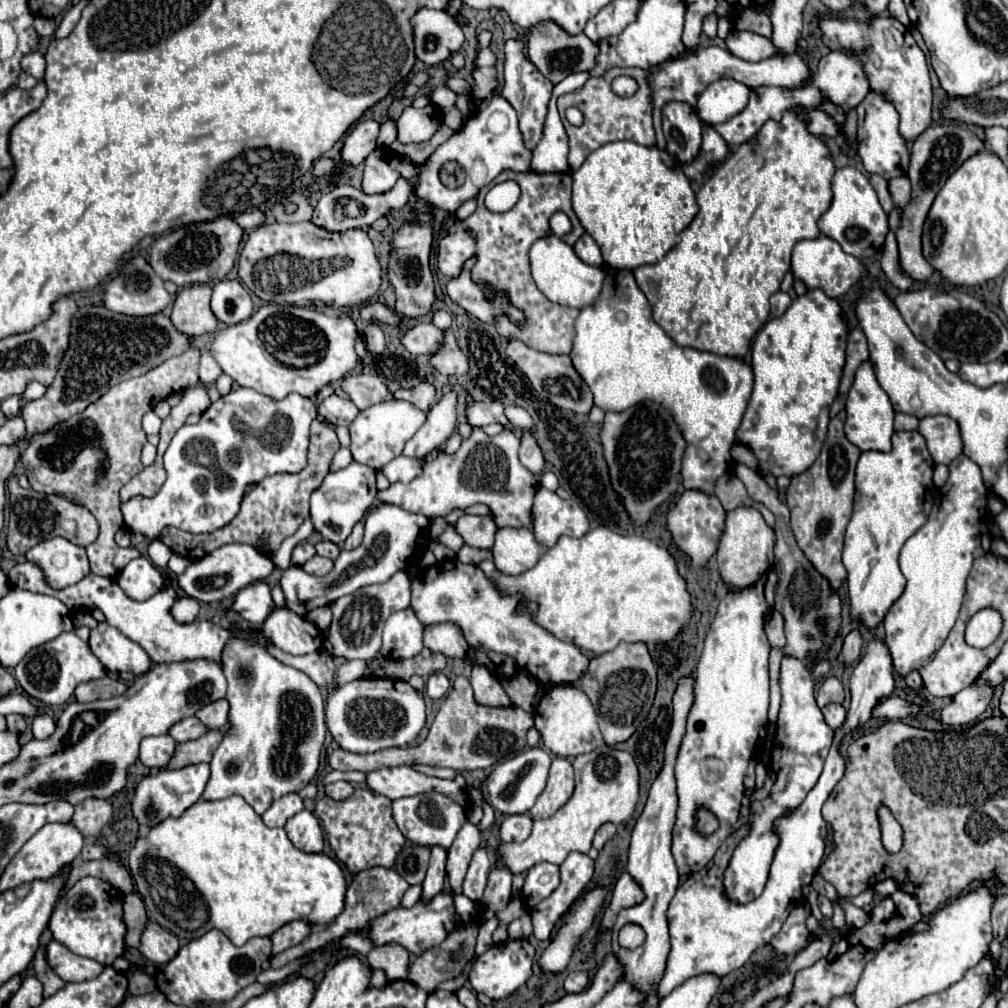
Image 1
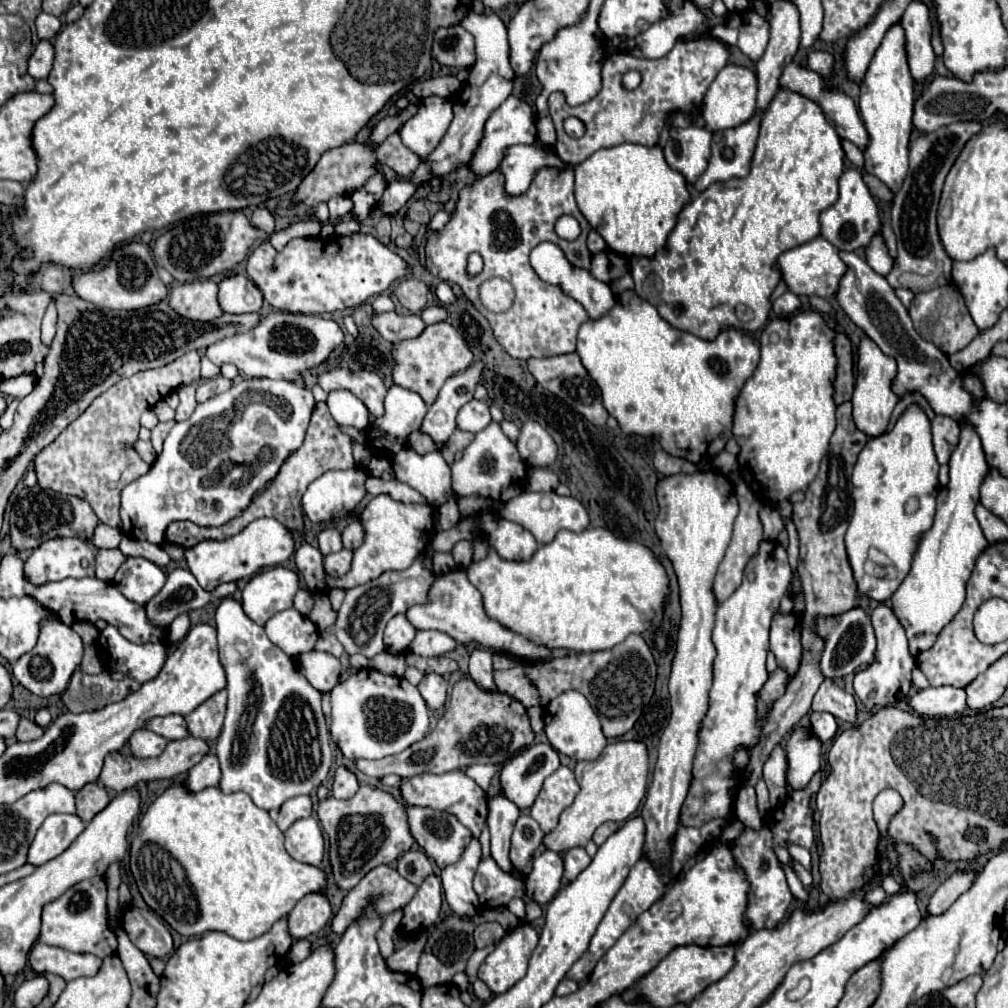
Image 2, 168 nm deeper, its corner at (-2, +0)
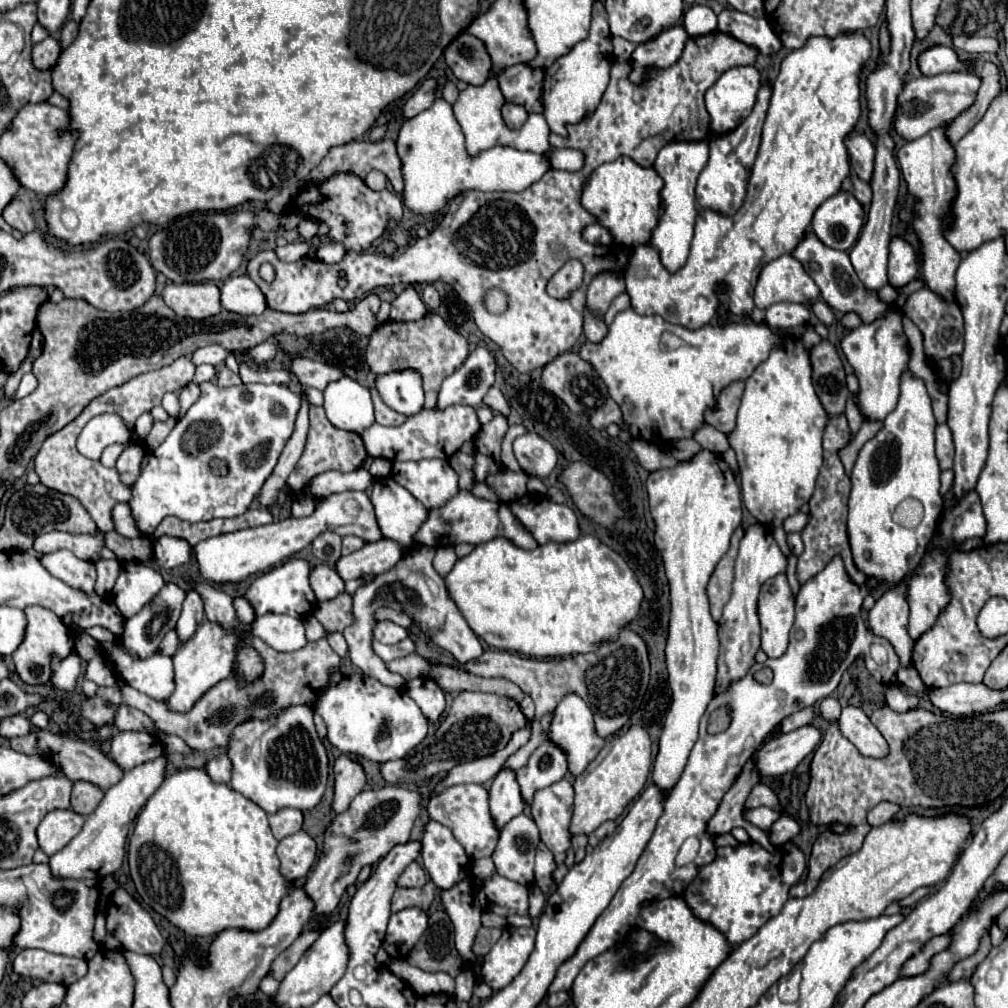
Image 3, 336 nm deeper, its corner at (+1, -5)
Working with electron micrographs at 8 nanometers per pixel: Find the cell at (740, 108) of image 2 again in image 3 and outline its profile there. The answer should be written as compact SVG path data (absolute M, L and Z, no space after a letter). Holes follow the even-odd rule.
M743 65L743 67L733 67L725 71L705 93L705 107L711 117L711 131L713 135L723 135L733 131L753 109L757 89L761 85L761 75L755 67Z

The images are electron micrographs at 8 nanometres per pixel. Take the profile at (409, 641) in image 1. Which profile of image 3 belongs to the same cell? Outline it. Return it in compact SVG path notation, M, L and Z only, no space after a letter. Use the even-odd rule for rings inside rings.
M379 621L377 627L375 627L375 633L373 633L373 635L375 635L375 639L377 639L379 643L395 645L395 643L407 639L409 633L407 633L407 629L399 627L399 625L391 623L391 621Z

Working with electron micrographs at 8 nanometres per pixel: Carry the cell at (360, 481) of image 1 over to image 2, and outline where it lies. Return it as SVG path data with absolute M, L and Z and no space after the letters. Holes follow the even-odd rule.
M356 466L350 470L330 470L330 472L322 474L308 486L308 490L302 496L304 514L312 522L320 524L320 522L328 522L328 520L340 520L340 518L344 518L344 514L354 512L358 508L358 504L362 502L362 498L366 496L366 488L364 488L366 476L368 476L368 470L362 466Z

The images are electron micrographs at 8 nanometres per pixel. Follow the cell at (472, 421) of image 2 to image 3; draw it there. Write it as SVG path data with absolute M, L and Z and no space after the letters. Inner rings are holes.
M451 405L443 413L435 409L423 409L409 417L399 427L383 427L373 423L361 433L367 455L385 457L389 461L421 461L421 459L449 459L465 441L471 441L481 429L477 411L469 405Z

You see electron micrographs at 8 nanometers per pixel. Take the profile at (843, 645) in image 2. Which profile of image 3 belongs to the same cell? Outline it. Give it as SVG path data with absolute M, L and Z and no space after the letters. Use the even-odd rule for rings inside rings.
M835 557L827 565L827 569L823 569L811 581L801 585L799 595L797 595L797 605L795 605L795 625L791 629L789 649L783 657L767 659L767 663L765 663L769 669L773 669L773 675L775 675L773 681L769 685L763 685L753 677L753 673L749 673L747 677L743 677L743 681L737 681L735 685L731 685L731 689L727 693L713 697L713 701L709 703L709 707L701 719L699 739L689 755L683 777L679 779L675 789L667 795L663 815L659 817L657 829L655 829L651 841L647 843L643 855L639 857L635 871L623 881L623 885L619 887L619 891L611 899L609 907L599 915L599 919L591 927L589 935L579 945L577 953L559 967L557 977L549 987L549 993L569 991L575 977L579 975L579 971L583 969L583 965L587 961L591 961L597 955L605 953L607 949L613 949L619 943L623 943L627 933L635 927L635 921L637 921L645 901L653 903L653 901L663 901L667 897L683 895L683 889L695 879L695 873L699 871L699 867L703 867L715 859L715 835L707 833L707 823L715 815L715 811L719 809L719 803L725 797L725 793L737 781L745 761L751 757L751 753L757 749L757 745L765 739L765 735L781 719L785 719L787 715L791 715L803 707L817 703L819 699L829 697L837 689L845 669L849 669L849 665L857 657L863 657L865 667L869 669L869 673L877 681L901 683L903 687L913 689L913 691L927 689L923 685L919 673L913 667L903 669L899 665L899 657L895 655L891 643L881 637L875 637L867 629L867 625L861 617L861 603L873 587L875 587L875 579L869 579L863 589L853 585L843 569L841 557ZM873 643L885 643L885 651L887 651L885 667L873 661L873 657L871 657ZM719 707L729 707L731 723L725 731L711 735L711 733L707 733L707 721L709 721L711 711L715 711ZM693 835L699 837L701 849L689 865L677 867L675 857L677 857L683 841Z

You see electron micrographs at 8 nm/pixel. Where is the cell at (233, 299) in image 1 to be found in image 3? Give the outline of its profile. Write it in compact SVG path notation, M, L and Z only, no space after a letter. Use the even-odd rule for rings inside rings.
M247 275L229 277L223 283L221 305L223 309L239 315L259 315L267 309L265 295Z

